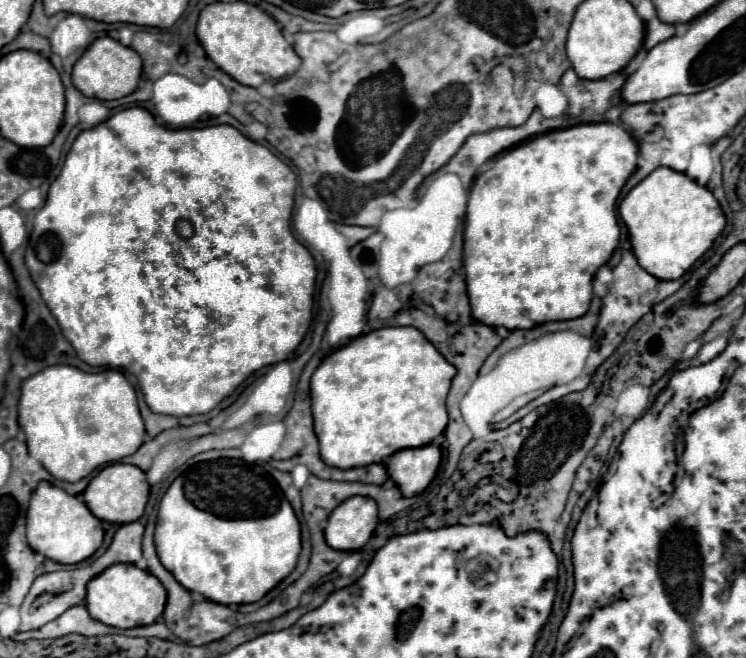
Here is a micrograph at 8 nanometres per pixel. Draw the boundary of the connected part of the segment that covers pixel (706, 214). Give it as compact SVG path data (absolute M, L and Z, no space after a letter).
M659 167L635 185L619 205L619 215L629 227L633 253L639 265L657 279L679 279L719 237L725 215L719 201L707 187L701 187L685 173Z

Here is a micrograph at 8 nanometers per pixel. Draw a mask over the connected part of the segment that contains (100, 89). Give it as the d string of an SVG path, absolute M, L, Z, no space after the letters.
M101 37L95 39L89 49L81 55L81 59L75 63L73 67L73 85L87 97L91 99L99 99L99 101L111 101L111 99L121 99L129 93L133 93L137 89L141 77L141 59L139 55L129 49L123 47L119 41L111 39L111 37Z

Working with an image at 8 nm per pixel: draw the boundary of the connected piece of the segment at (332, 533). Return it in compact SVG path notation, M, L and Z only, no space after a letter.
M351 497L329 515L325 541L335 551L357 551L369 541L377 523L377 503L369 497Z

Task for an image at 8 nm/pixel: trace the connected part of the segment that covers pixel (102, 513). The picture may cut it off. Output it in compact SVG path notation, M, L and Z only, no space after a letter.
M111 463L103 467L87 485L83 499L85 505L91 509L91 513L109 523L133 523L137 521L147 505L149 497L149 483L145 479L145 473L135 467L135 465L125 465L125 463Z

